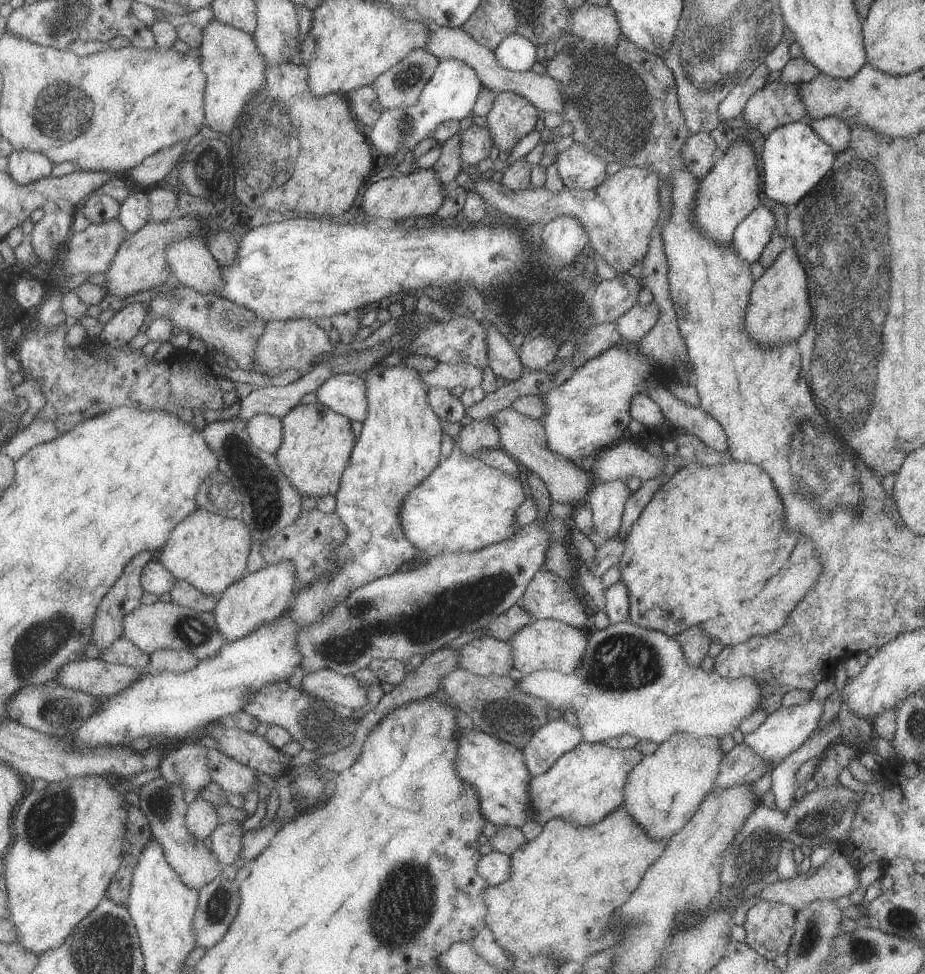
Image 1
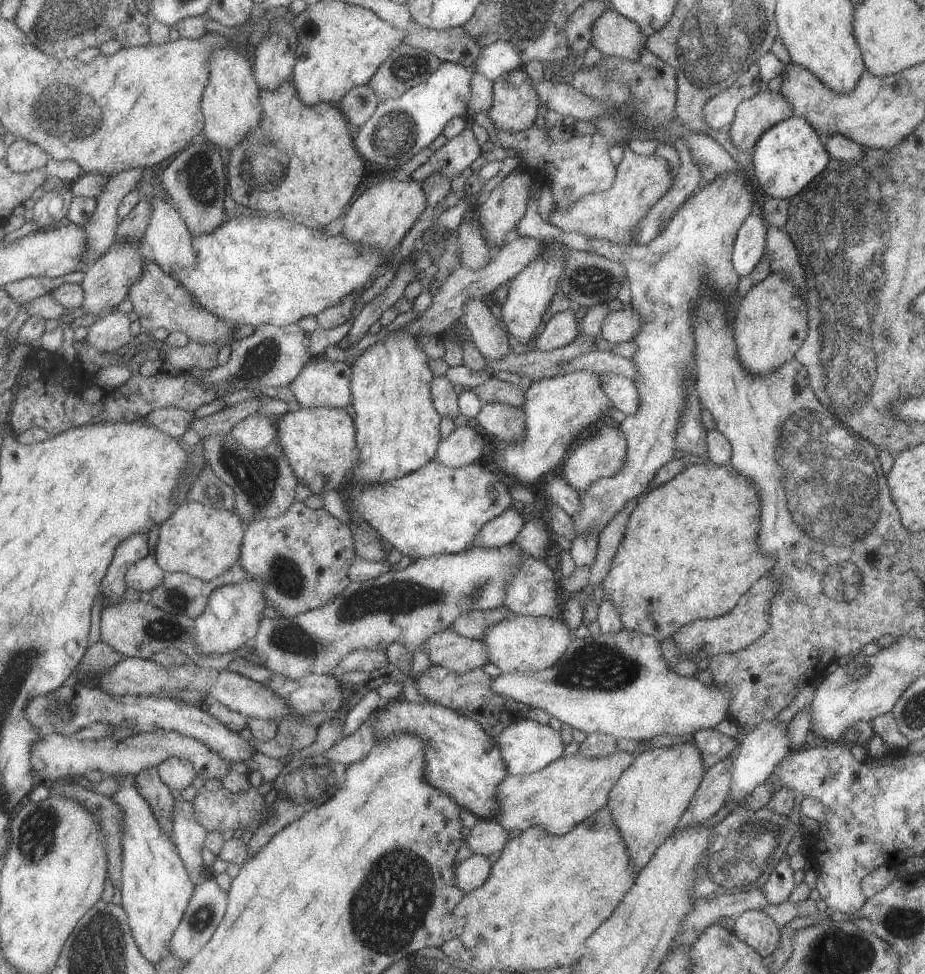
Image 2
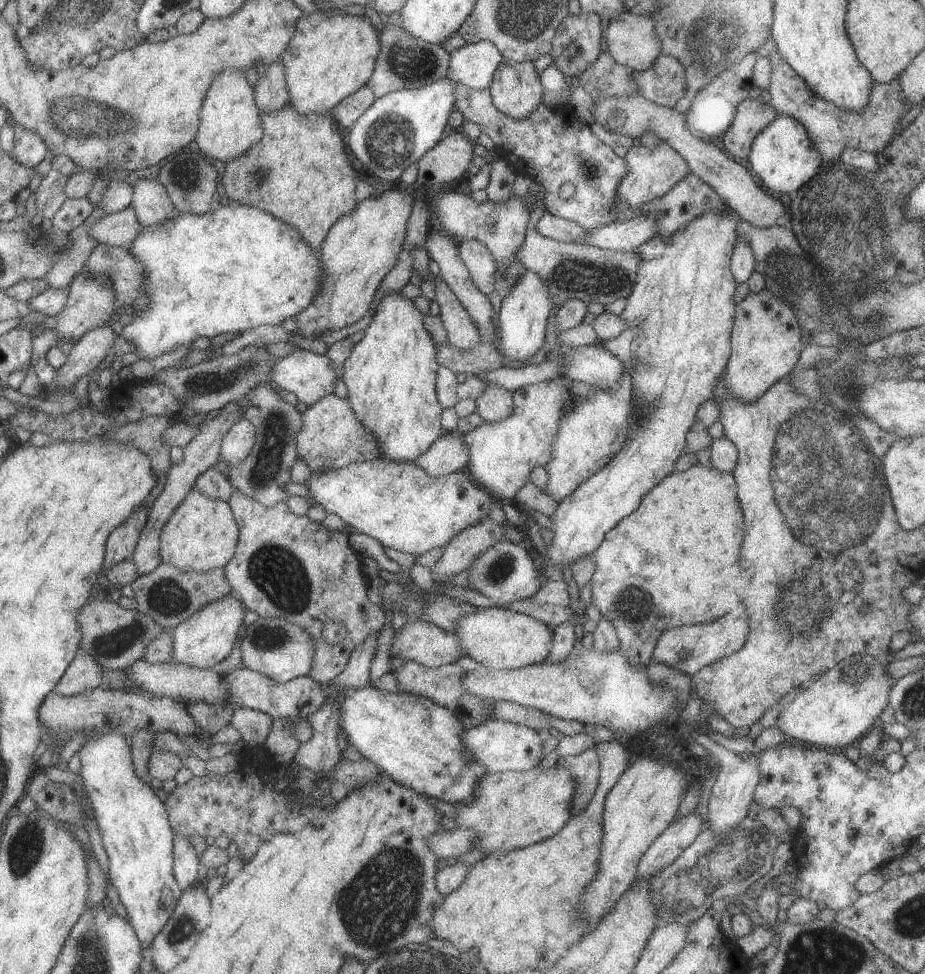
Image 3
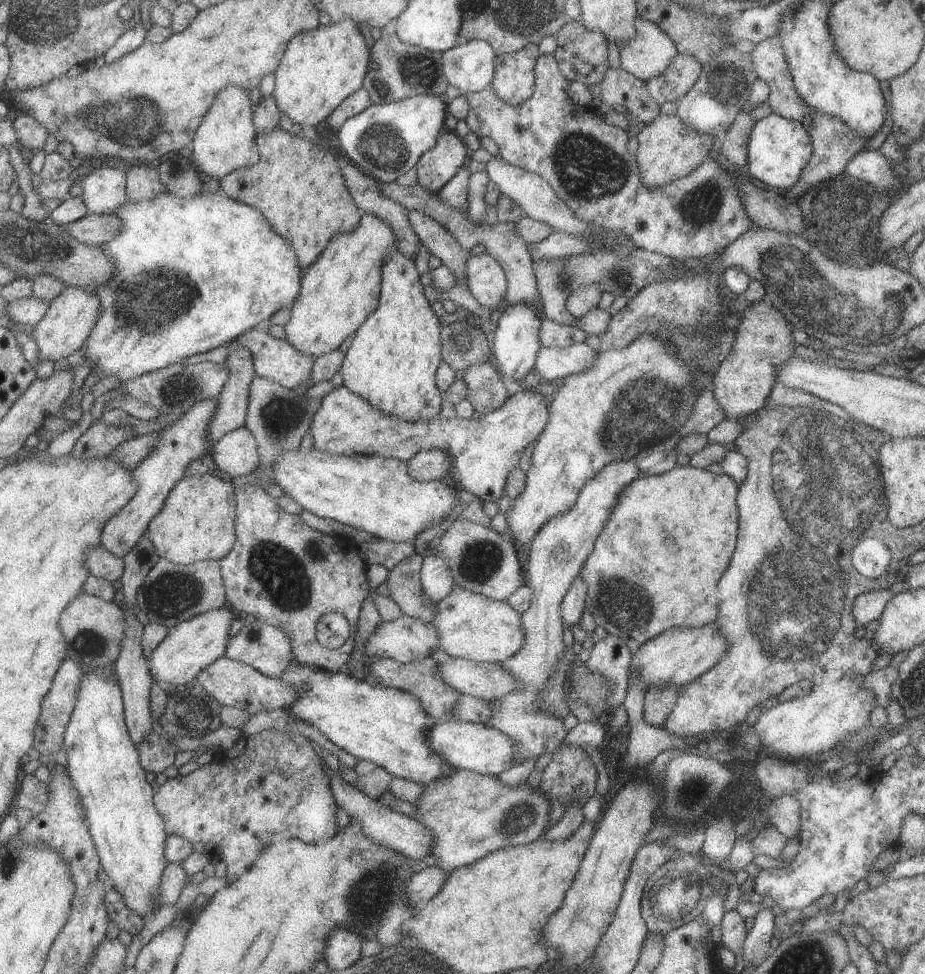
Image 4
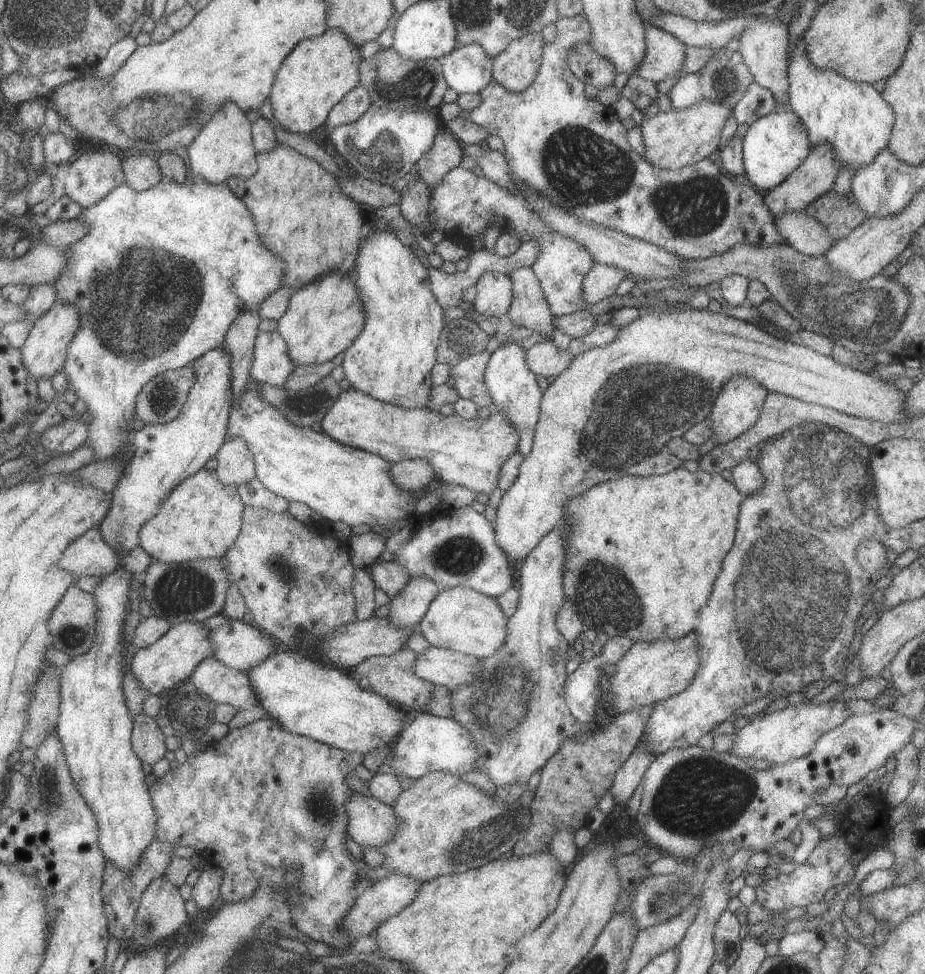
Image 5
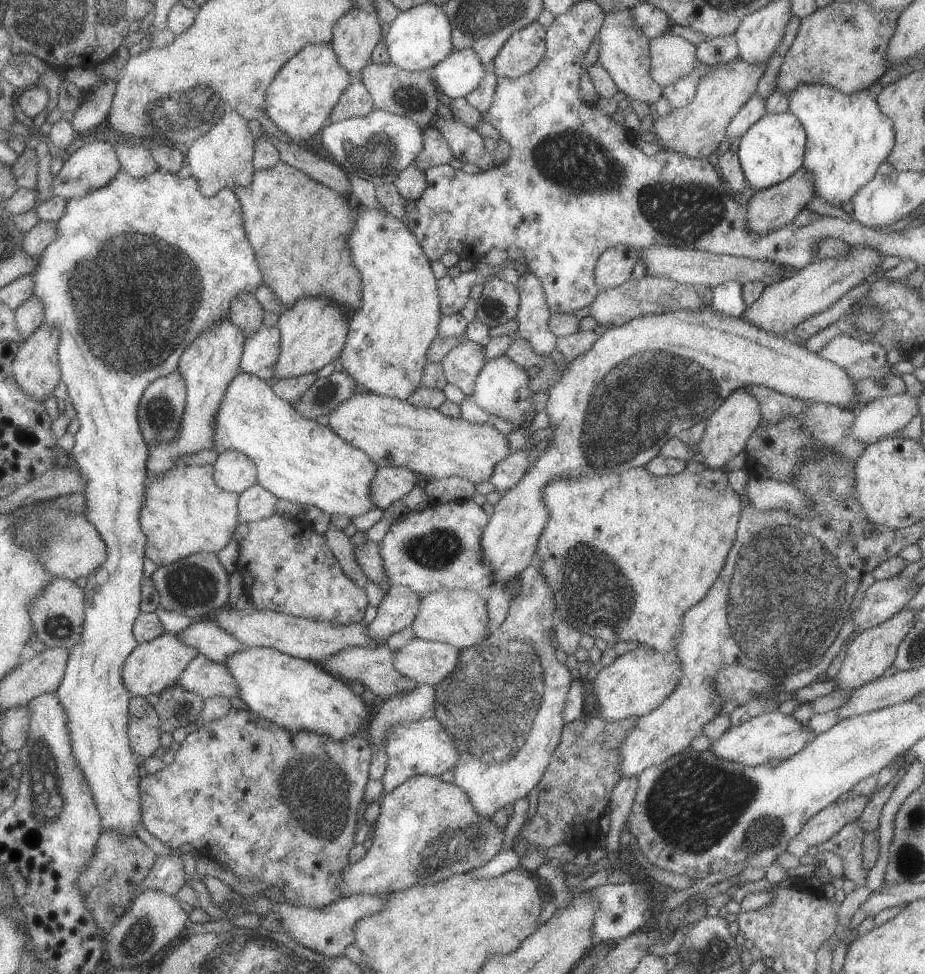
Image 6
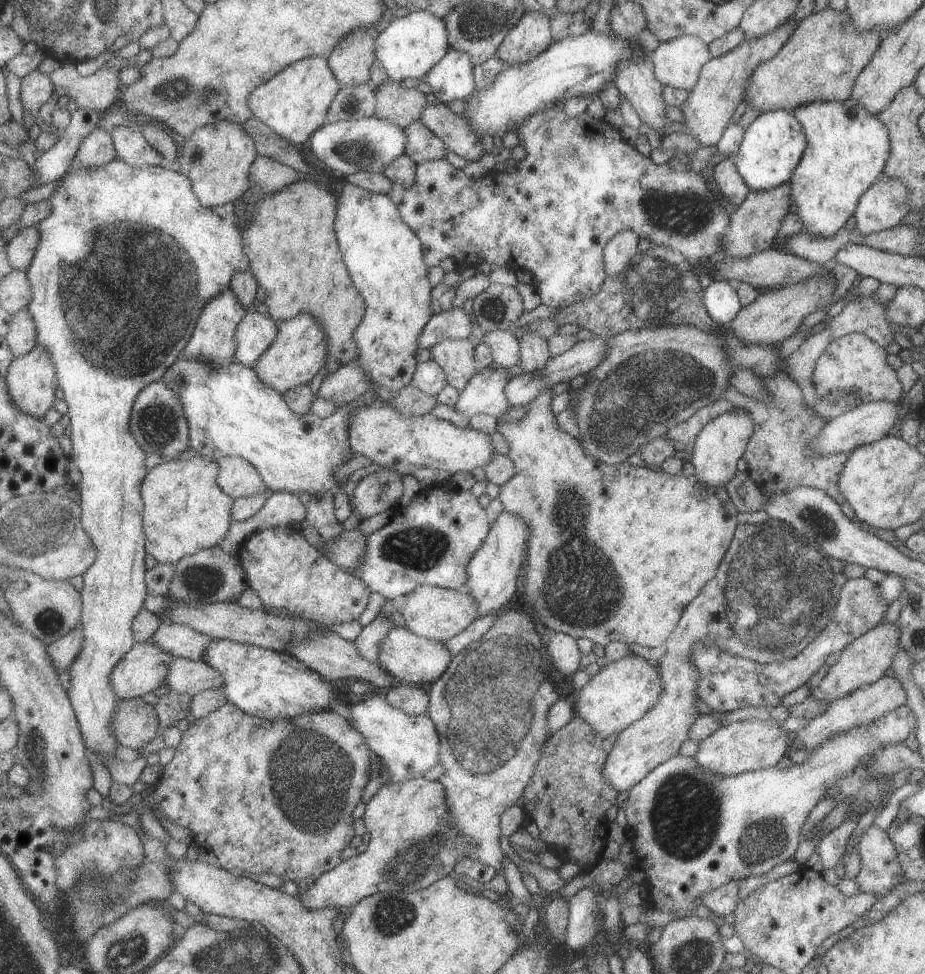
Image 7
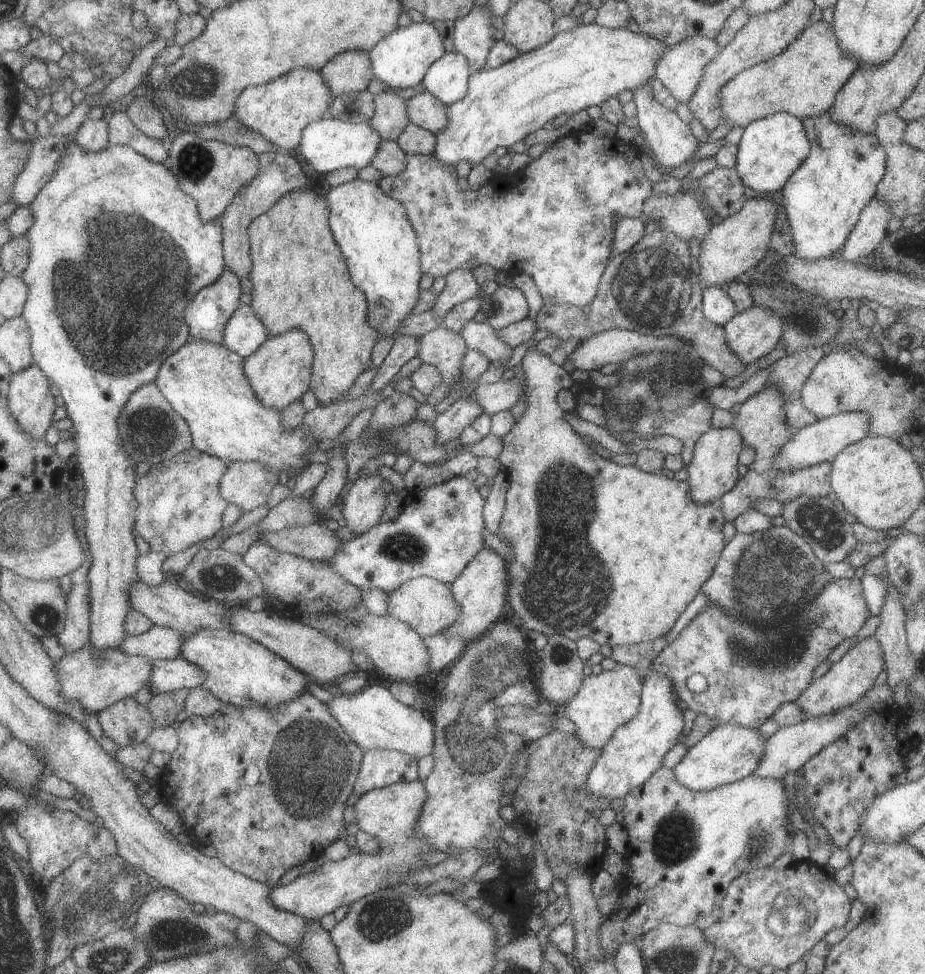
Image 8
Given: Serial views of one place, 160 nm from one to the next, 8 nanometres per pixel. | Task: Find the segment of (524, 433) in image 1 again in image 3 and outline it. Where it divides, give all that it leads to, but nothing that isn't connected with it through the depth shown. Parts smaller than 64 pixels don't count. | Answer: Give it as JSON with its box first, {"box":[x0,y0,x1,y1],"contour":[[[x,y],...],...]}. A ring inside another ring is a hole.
{"box":[476,383,514,422],"contour":[[[494,383],[488,384],[485,393],[476,401],[477,412],[485,422],[506,420],[513,413],[514,394]]]}

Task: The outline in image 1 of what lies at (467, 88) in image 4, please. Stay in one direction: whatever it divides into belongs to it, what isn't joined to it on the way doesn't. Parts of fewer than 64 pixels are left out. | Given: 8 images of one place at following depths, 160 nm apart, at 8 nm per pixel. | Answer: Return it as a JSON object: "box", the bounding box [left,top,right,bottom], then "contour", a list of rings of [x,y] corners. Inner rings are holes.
{"box":[494,34,537,72],"contour":[[[518,34],[508,36],[500,45],[494,50],[496,60],[500,67],[513,72],[527,72],[531,70],[536,62],[537,46],[530,43],[528,38]]]}

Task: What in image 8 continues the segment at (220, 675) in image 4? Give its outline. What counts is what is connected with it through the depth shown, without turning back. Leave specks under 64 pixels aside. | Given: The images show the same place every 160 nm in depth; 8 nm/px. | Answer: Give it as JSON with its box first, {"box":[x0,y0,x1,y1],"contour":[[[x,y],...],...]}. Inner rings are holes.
{"box":[150,657,205,693],"contour":[[[182,657],[154,660],[150,687],[160,689],[161,693],[192,690],[201,687],[204,682],[205,673],[196,664],[187,662]]]}

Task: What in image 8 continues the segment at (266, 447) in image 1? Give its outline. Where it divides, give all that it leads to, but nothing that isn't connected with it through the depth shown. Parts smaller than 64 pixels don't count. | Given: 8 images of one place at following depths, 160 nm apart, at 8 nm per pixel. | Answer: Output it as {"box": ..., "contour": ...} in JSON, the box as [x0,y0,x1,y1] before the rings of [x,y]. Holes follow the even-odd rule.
{"box":[219,461,279,513],"contour":[[[235,461],[228,464],[226,473],[220,480],[219,492],[229,504],[236,504],[237,507],[242,508],[242,511],[248,513],[260,506],[266,506],[268,498],[277,484],[279,484],[279,476],[262,464],[256,461]]]}

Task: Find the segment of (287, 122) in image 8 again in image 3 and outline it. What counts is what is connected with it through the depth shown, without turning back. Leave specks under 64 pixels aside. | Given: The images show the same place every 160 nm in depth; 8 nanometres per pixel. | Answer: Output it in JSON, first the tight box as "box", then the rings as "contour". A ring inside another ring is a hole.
{"box":[281,11,381,114],"contour":[[[324,11],[312,12],[298,19],[294,36],[281,54],[289,90],[290,104],[298,112],[330,114],[345,96],[367,84],[381,51],[381,31],[370,23],[368,16],[346,12],[328,16]]]}

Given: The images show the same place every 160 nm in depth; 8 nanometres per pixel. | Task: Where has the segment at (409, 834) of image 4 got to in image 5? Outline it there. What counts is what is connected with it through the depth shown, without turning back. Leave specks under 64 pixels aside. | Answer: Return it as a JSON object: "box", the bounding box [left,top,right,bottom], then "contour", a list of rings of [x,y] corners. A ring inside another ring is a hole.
{"box":[346,792,396,848],"contour":[[[355,792],[346,803],[348,833],[362,848],[378,848],[392,840],[396,834],[396,814],[392,805],[380,802],[372,796]]]}

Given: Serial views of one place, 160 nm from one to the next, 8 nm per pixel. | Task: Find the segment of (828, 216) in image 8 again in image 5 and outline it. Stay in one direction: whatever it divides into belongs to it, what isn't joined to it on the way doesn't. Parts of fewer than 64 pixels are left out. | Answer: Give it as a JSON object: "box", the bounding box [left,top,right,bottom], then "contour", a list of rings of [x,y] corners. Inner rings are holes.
{"box":[787,38,895,171],"contour":[[[802,38],[796,42],[796,46],[792,50],[792,58],[789,58],[788,78],[787,108],[791,109],[804,124],[811,148],[816,148],[816,144],[830,144],[832,152],[836,156],[836,164],[840,164],[842,169],[850,168],[851,171],[872,164],[872,160],[884,148],[887,148],[895,126],[895,113],[892,106],[884,101],[882,93],[878,92],[872,83],[854,82],[840,76],[838,72],[832,72],[832,70],[822,72],[818,68],[814,68],[812,62],[808,60],[808,52],[804,48]]]}

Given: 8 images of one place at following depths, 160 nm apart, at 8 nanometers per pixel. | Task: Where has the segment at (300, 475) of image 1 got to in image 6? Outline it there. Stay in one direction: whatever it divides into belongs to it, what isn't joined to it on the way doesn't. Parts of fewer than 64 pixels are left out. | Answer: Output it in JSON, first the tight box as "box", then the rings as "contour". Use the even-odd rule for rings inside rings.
{"box":[330,392,510,485],"contour":[[[358,392],[330,414],[330,428],[364,452],[377,467],[408,468],[430,479],[459,477],[474,485],[489,481],[496,466],[508,458],[510,444],[492,424],[471,424],[444,416],[437,409],[420,408],[408,401]]]}

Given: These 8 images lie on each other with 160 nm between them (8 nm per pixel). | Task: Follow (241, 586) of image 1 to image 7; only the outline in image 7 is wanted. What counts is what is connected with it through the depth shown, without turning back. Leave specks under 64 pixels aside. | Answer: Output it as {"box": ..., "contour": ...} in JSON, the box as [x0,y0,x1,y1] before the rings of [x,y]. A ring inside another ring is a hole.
{"box":[111,641,172,700],"contour":[[[152,641],[136,643],[111,673],[116,696],[122,700],[154,693],[165,683],[172,660],[172,654],[160,650]]]}

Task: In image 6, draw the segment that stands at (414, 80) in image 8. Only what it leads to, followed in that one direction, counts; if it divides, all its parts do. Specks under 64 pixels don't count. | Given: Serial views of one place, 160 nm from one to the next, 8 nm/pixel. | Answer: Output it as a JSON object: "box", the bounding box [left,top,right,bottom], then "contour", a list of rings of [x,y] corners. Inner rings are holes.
{"box":[384,3,453,72],"contour":[[[426,3],[401,12],[390,24],[390,30],[384,39],[394,66],[408,72],[420,72],[431,70],[453,54],[451,33],[452,26],[443,8]]]}

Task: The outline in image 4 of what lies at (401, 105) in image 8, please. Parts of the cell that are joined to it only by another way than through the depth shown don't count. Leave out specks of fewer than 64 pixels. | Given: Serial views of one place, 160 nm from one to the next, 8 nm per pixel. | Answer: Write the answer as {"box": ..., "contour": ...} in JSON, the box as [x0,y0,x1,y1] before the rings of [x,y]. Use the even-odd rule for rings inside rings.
{"box":[363,20,449,105],"contour":[[[397,20],[382,28],[382,37],[370,50],[370,65],[363,81],[373,105],[400,102],[412,96],[445,97],[449,82],[444,76],[443,53],[430,52],[412,44],[404,44],[396,34]]]}

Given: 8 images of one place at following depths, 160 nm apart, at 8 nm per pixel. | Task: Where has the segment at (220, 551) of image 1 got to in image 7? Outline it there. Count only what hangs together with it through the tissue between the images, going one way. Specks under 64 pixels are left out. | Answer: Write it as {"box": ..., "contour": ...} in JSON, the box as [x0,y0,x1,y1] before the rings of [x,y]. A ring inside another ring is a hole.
{"box":[142,456,232,563],"contour":[[[192,456],[190,460],[174,459],[155,466],[148,472],[142,485],[143,502],[146,511],[143,515],[143,530],[147,533],[147,552],[158,563],[178,563],[184,556],[196,554],[206,548],[217,547],[224,540],[232,521],[232,499],[219,487],[217,477],[219,467],[216,461],[207,460],[205,457]]]}

